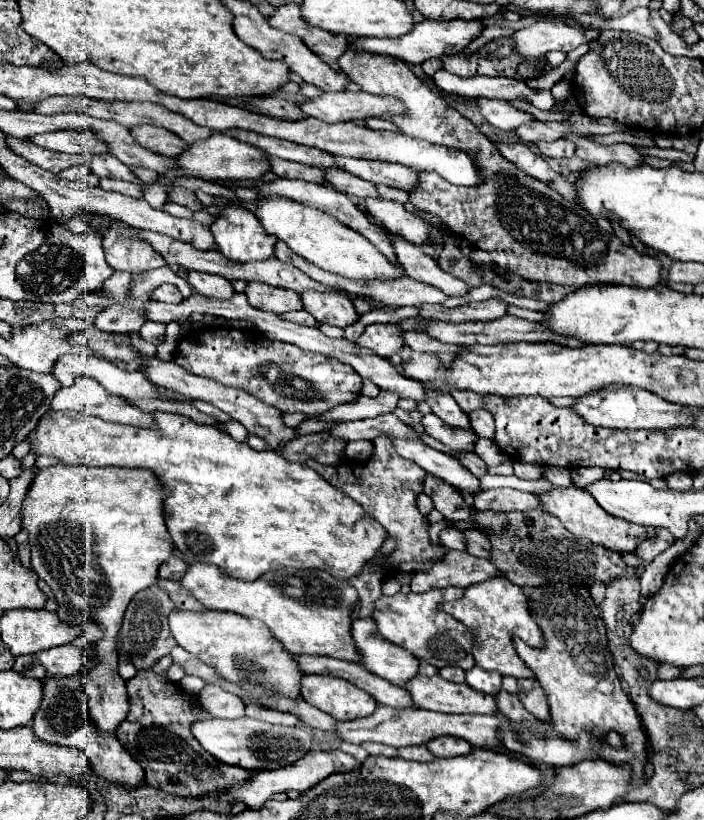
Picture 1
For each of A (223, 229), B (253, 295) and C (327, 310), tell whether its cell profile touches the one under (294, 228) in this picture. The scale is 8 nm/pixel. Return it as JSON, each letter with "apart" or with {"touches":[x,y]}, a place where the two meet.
{"A":{"touches":[263,226]},"B":"apart","C":"apart"}

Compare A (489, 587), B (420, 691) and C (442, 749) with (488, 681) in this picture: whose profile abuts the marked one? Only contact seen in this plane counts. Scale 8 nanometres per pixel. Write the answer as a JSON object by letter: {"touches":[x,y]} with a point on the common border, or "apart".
{"A":{"touches":[489,670]},"B":{"touches":[478,690]},"C":"apart"}

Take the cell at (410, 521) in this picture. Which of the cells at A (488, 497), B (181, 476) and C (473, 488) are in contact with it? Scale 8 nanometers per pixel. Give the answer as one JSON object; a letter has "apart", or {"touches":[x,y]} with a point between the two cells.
{"A":"apart","B":{"touches":[348,496]},"C":{"touches":[408,458]}}

